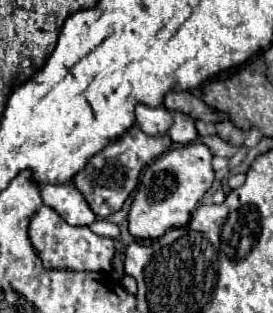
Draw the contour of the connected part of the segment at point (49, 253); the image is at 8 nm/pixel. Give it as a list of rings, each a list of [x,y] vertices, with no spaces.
[[[43,205],[31,219],[29,239],[41,257],[45,267],[51,269],[75,269],[75,271],[111,271],[111,259],[115,253],[113,239],[95,235],[89,227],[67,225],[51,207]]]

